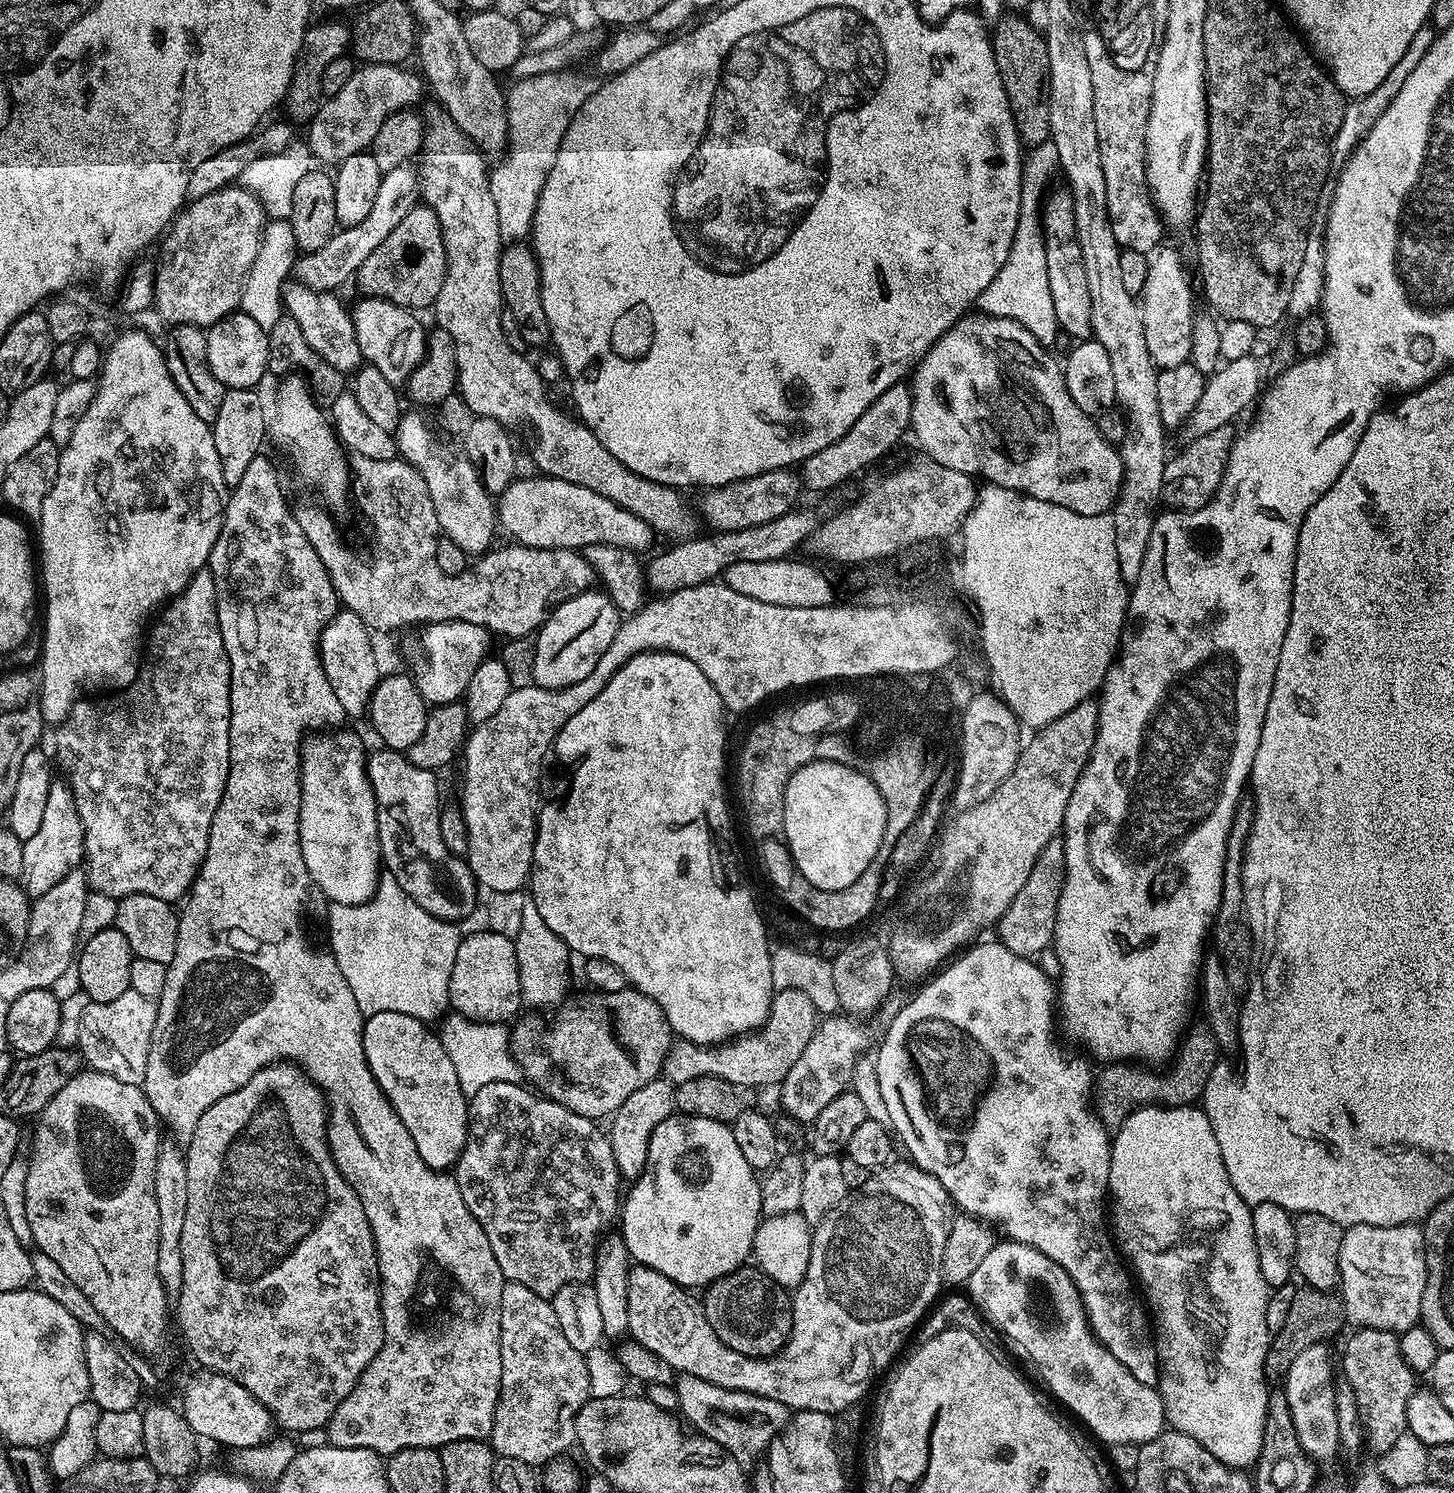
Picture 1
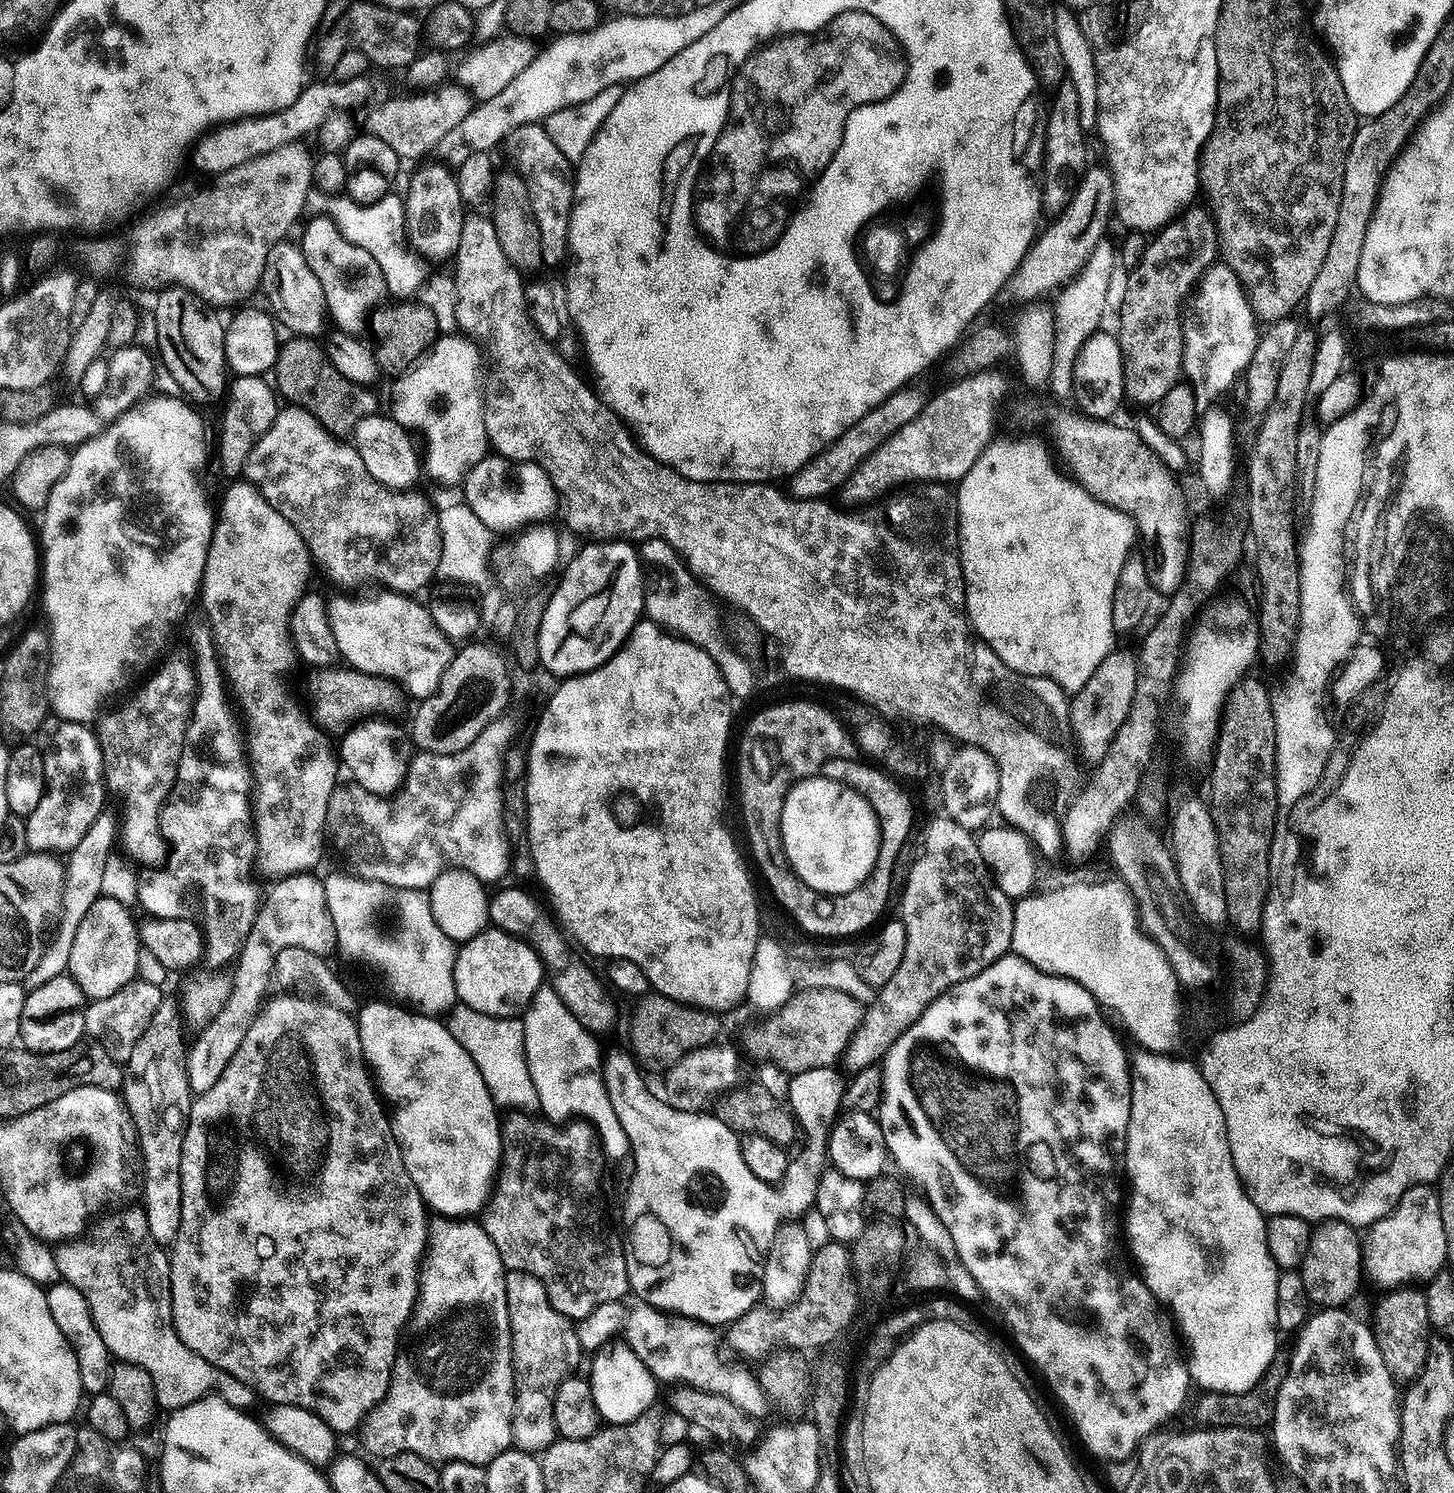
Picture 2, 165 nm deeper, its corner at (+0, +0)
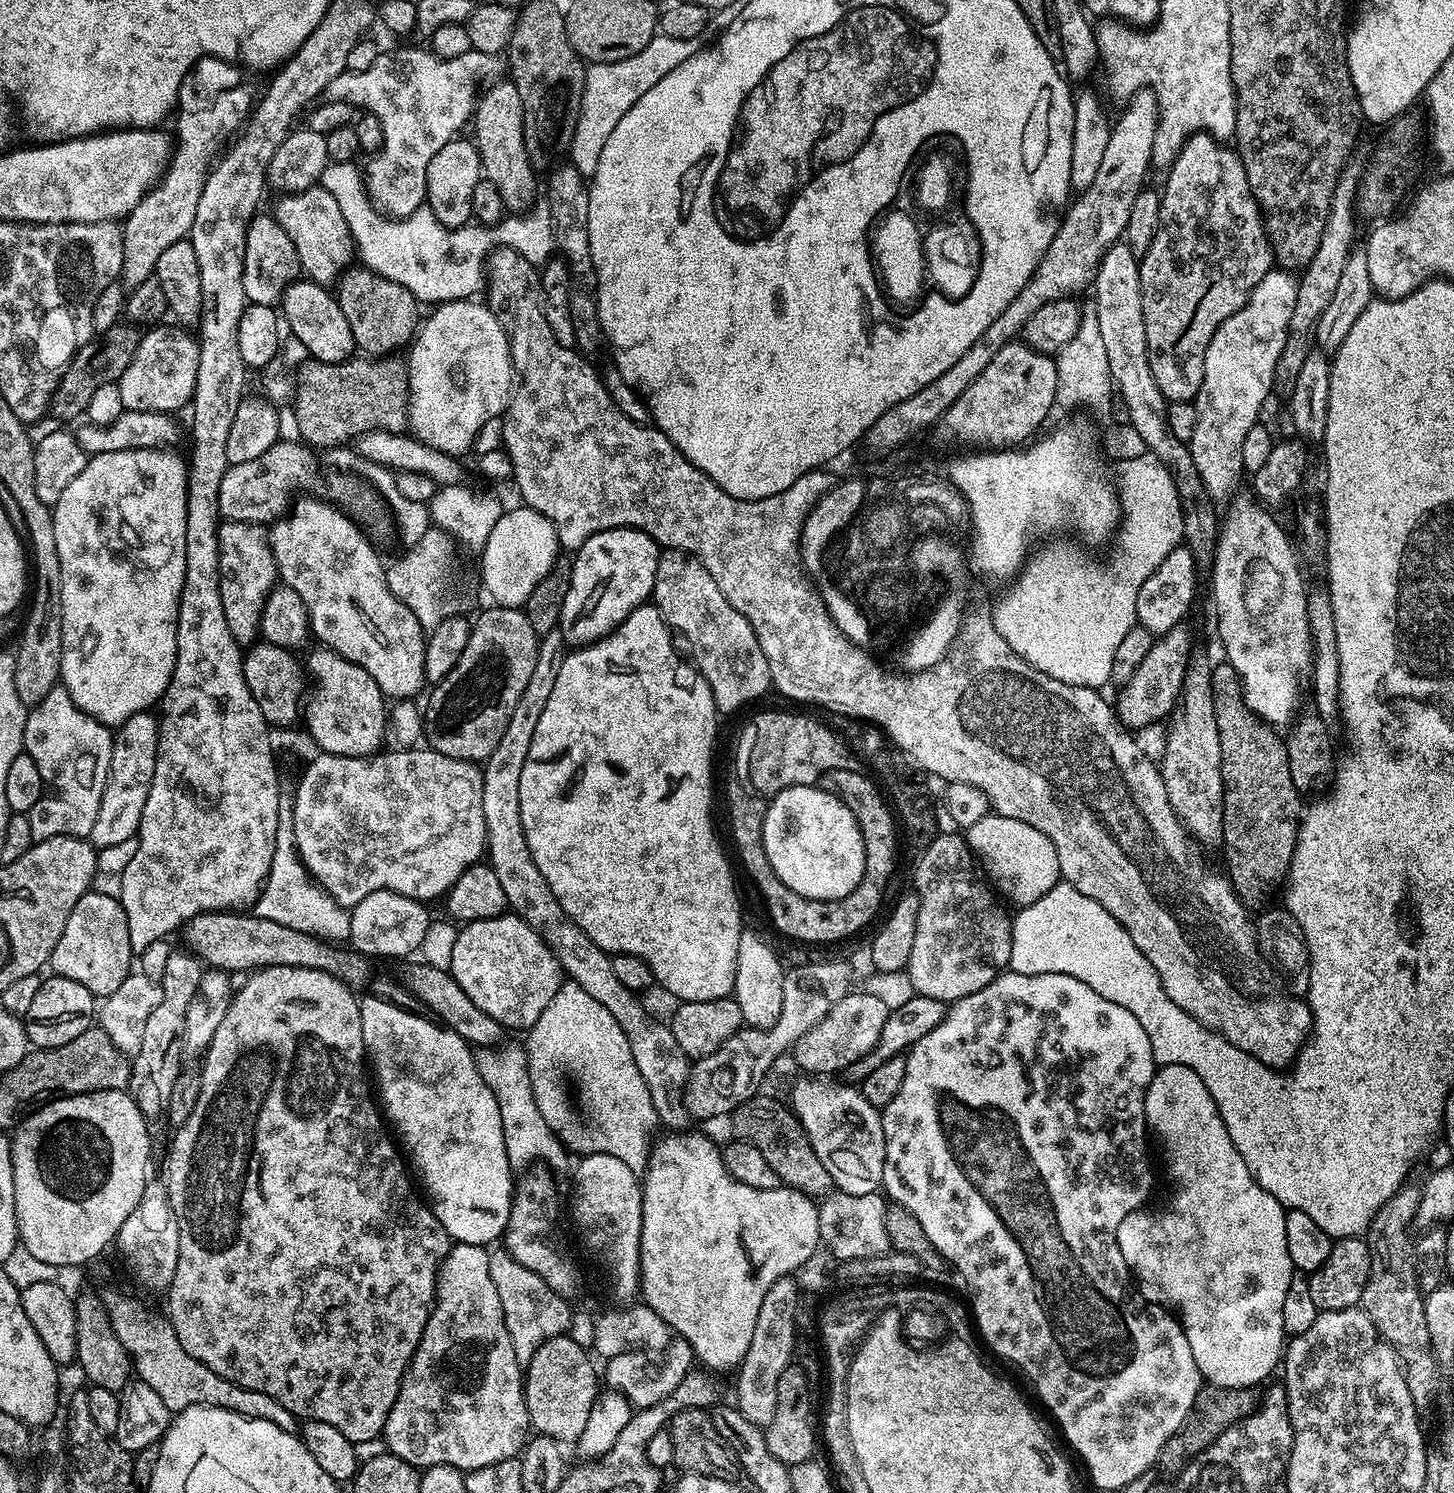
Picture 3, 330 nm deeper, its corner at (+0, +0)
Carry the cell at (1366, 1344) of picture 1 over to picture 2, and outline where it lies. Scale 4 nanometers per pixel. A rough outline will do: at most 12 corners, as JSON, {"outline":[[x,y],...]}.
{"outline":[[1424,1292],[1383,1293],[1370,1327],[1397,1381],[1424,1369],[1430,1325]]}

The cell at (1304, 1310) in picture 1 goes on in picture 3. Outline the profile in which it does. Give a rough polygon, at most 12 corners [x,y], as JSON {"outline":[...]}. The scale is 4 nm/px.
{"outline":[[1205,1383],[1158,1468],[1178,1474],[1249,1416],[1247,1388]]}

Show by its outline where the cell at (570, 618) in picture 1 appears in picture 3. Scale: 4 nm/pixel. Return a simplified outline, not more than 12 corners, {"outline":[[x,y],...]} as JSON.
{"outline":[[637,528],[575,549],[558,629],[609,636],[654,590],[661,547]]}

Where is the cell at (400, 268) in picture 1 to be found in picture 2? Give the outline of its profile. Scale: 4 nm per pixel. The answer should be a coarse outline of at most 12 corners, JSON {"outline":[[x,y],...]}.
{"outline":[[420,169],[403,197],[411,251],[451,261],[466,205],[453,169]]}

